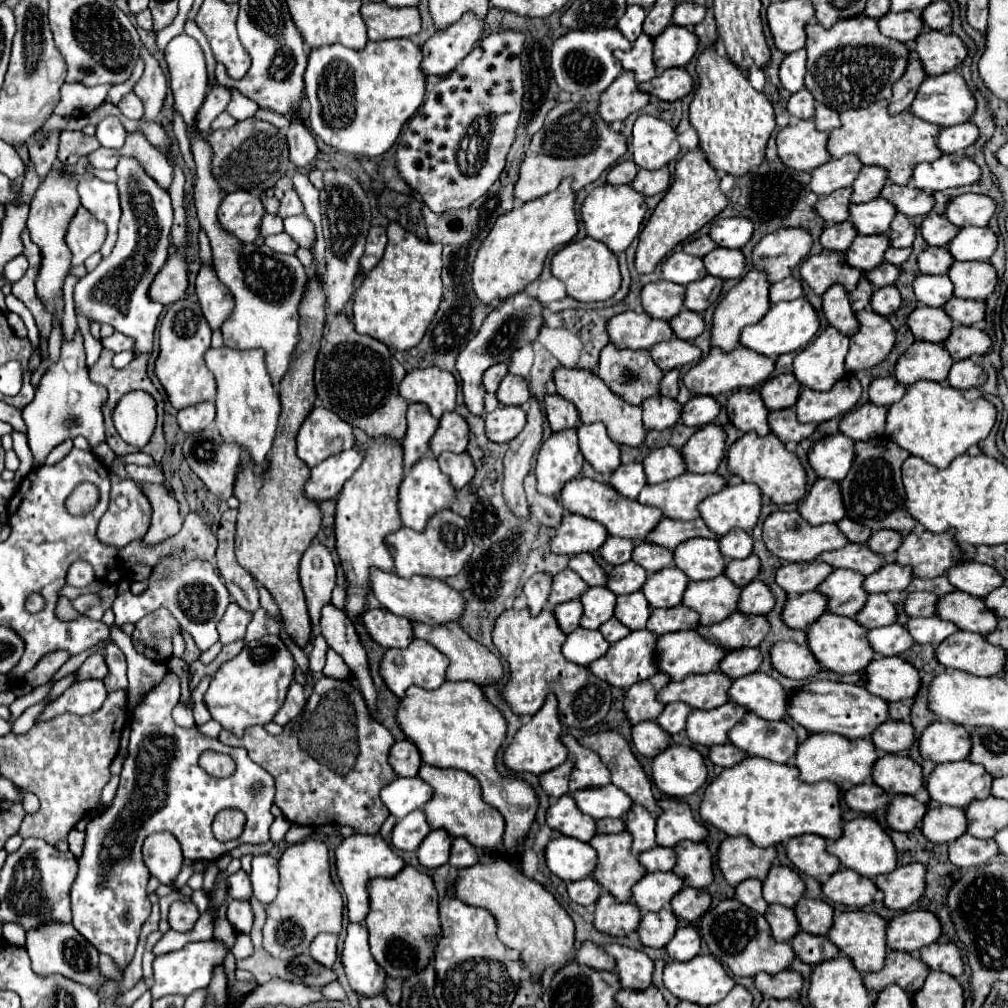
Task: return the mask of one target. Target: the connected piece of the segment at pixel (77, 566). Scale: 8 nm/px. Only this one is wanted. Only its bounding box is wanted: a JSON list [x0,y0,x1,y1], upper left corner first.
[67,560,95,588]

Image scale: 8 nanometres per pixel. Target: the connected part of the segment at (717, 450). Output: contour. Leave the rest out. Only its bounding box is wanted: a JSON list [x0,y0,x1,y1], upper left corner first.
[681,424,727,474]

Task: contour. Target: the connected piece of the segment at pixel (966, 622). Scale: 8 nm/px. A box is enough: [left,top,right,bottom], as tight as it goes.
[937,592,997,634]

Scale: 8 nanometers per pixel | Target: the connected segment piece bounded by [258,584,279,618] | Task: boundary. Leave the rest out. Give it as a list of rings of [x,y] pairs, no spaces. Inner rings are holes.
[[[259,584],[258,588],[259,596],[261,596],[261,606],[271,614],[271,616],[277,616],[279,618],[279,610],[277,610],[277,604],[273,602],[273,598],[271,598],[271,594]]]

